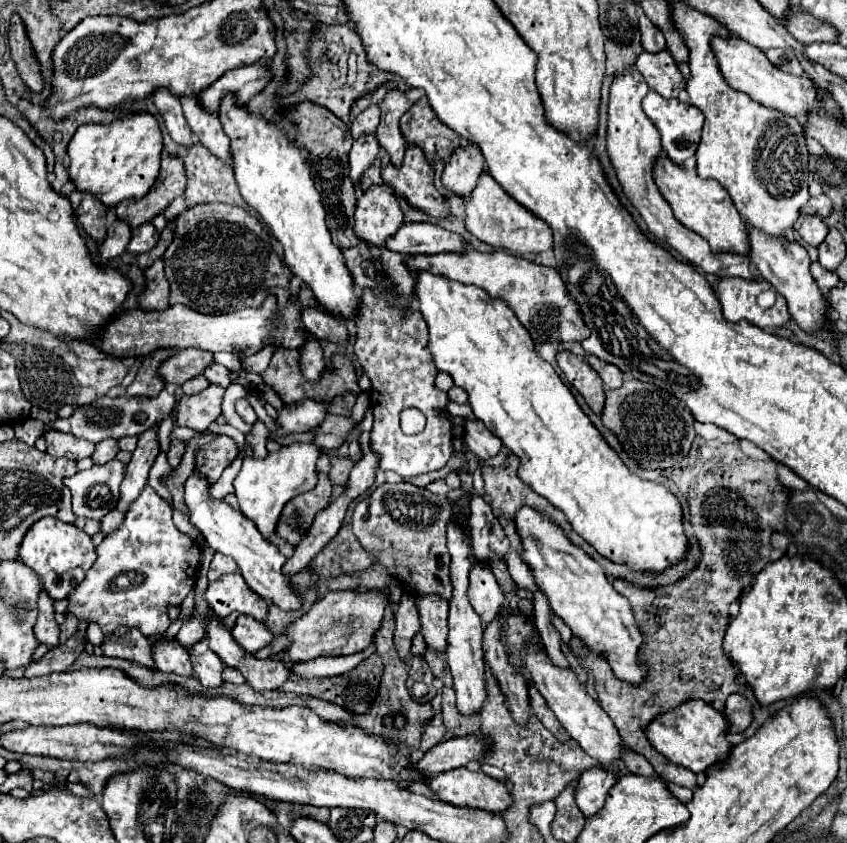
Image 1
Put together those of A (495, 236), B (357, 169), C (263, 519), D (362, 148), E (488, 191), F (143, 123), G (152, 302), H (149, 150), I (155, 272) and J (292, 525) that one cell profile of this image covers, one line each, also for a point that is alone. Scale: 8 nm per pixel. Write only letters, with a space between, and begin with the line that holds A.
A E
B D
C
F H
G I
J

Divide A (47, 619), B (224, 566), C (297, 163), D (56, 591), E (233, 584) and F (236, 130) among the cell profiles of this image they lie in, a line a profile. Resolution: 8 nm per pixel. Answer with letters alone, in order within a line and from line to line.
A
B
C F
D
E

